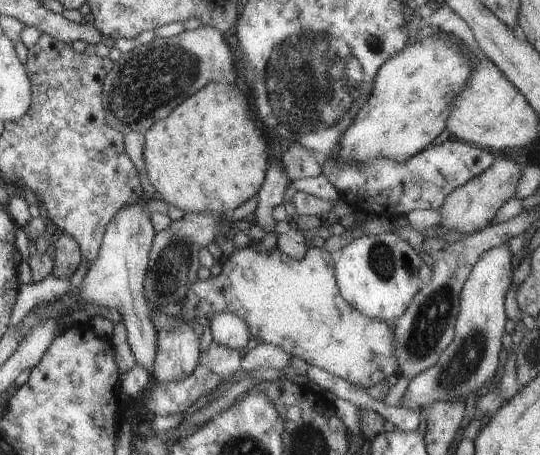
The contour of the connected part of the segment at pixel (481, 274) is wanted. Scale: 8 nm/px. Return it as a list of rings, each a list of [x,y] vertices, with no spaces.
[[[508,242],[491,247],[473,264],[459,297],[460,309],[451,343],[445,347],[432,369],[423,370],[412,378],[401,406],[418,410],[423,415],[425,407],[431,407],[433,403],[451,403],[455,399],[465,401],[470,394],[477,396],[479,389],[495,375],[503,347],[501,337],[508,318],[505,314],[505,295],[511,287],[516,265],[516,257],[511,253]]]

